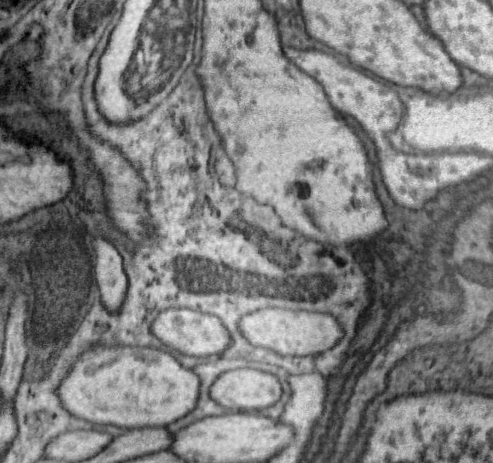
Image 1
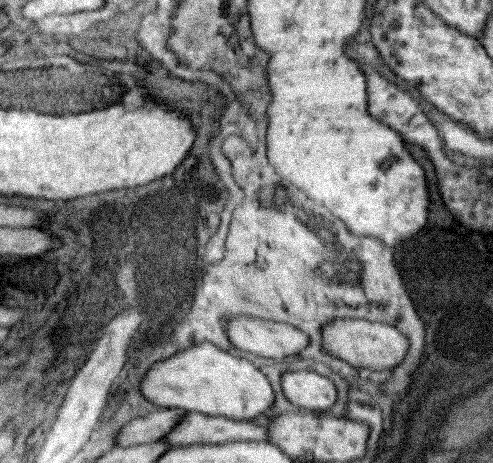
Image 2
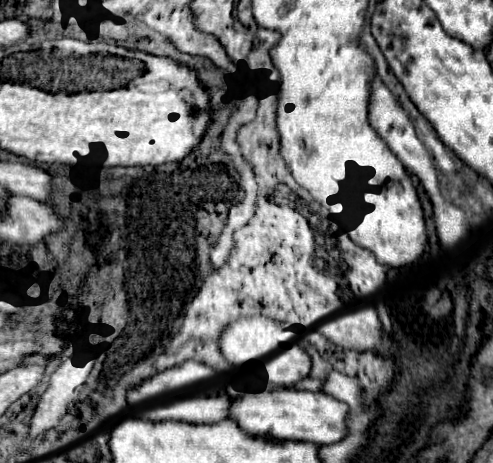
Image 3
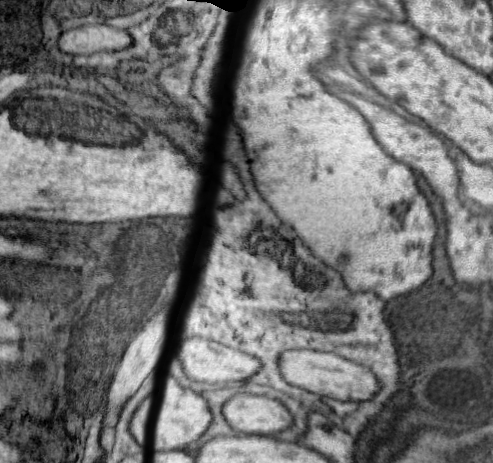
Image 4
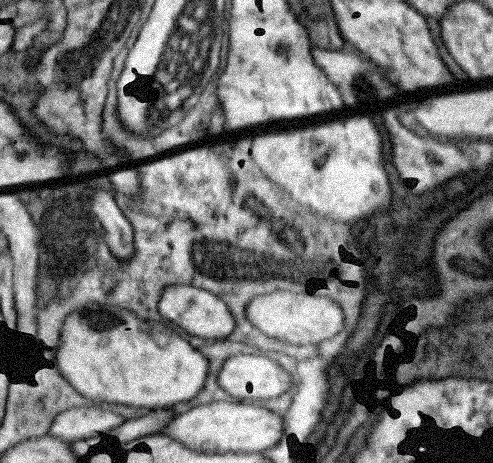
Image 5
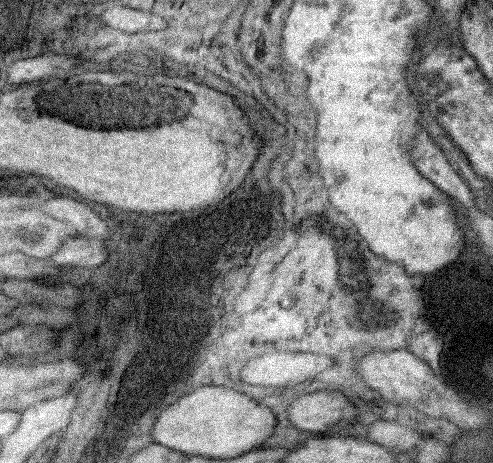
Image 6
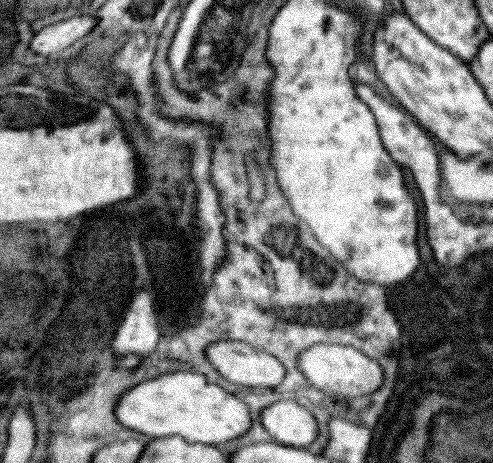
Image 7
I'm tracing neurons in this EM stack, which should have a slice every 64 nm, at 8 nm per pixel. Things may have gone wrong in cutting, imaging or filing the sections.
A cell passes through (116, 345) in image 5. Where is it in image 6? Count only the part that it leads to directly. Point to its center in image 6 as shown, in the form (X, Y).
(211, 421)

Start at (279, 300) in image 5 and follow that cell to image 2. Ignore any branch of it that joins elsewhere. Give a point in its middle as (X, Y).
(360, 344)

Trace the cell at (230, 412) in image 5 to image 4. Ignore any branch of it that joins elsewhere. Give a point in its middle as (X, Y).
(239, 462)

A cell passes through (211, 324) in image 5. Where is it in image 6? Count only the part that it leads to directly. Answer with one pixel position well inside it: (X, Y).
(276, 370)

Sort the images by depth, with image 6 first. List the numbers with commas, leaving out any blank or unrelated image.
6, 3, 2, 4, 7, 1, 5

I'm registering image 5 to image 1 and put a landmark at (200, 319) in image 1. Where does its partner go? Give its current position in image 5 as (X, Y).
(215, 303)

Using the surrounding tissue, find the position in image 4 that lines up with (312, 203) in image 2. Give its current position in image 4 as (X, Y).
(322, 252)

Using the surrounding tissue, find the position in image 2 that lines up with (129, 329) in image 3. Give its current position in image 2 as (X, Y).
(145, 325)

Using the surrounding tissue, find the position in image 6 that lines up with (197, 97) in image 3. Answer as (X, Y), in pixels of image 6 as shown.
(228, 136)

